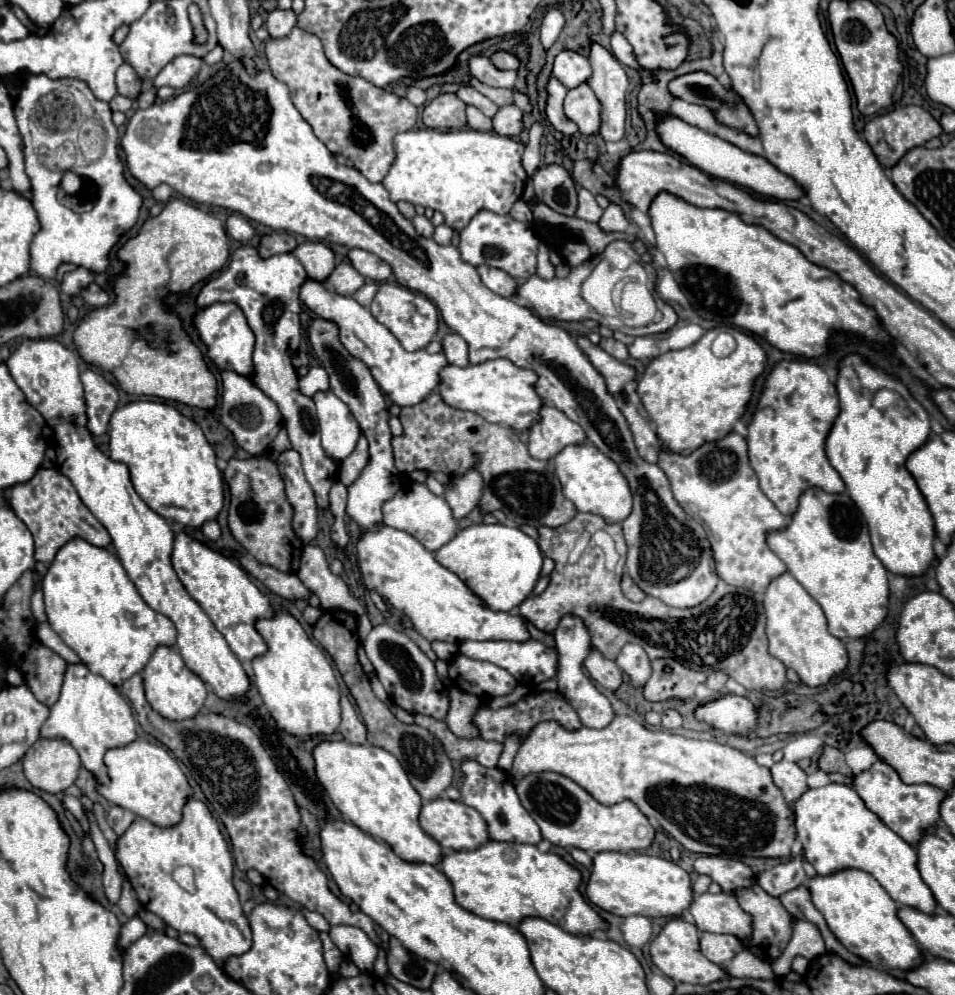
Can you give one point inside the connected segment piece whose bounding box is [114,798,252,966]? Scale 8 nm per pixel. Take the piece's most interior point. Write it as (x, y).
(148, 854)

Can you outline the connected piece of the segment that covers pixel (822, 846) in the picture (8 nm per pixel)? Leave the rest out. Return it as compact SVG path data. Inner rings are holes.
M828 784L824 788L816 790L806 790L794 804L794 826L796 826L796 838L802 842L804 848L804 858L816 868L818 874L828 876L832 872L844 870L844 868L858 868L868 874L872 874L880 886L892 896L892 900L900 906L912 906L918 908L920 912L932 914L936 908L934 896L930 888L924 884L920 878L920 872L916 868L916 850L904 842L898 834L894 834L874 812L870 812L862 798L854 792L852 786L846 784Z

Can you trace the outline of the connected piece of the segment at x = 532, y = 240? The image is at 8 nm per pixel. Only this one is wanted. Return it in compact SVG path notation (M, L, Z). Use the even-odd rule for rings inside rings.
M482 210L460 232L458 250L462 254L462 260L472 266L486 264L486 266L500 268L500 270L508 272L512 278L524 280L536 272L538 244L540 244L540 234L532 224L518 222L512 216L500 216L490 210Z

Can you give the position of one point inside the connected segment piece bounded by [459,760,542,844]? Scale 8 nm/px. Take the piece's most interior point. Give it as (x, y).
(490, 792)

